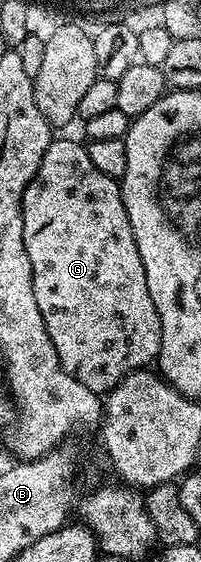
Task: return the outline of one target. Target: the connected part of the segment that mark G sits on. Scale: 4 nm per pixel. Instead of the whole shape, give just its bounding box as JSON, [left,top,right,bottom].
[21,140,161,395]

